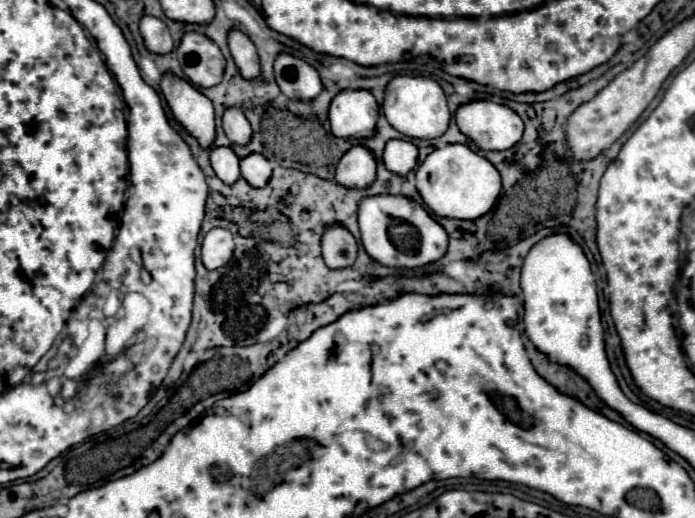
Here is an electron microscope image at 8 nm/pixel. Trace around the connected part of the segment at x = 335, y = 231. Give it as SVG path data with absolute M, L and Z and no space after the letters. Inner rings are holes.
M327 225L321 237L321 251L327 267L349 267L357 257L357 241L343 225Z

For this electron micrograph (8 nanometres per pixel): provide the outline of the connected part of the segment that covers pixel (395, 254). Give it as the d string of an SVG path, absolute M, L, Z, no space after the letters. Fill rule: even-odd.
M369 195L359 201L359 229L365 251L389 267L413 269L437 261L447 251L447 231L405 195Z

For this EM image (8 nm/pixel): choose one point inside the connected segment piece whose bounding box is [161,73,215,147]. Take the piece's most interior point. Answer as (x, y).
(194, 111)

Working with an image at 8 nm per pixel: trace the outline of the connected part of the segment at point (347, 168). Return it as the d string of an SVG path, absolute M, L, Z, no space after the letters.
M357 143L339 161L335 181L345 187L363 189L375 181L375 153Z

